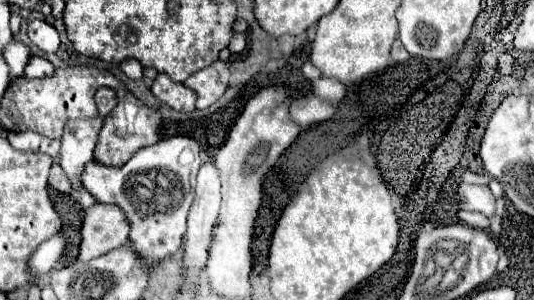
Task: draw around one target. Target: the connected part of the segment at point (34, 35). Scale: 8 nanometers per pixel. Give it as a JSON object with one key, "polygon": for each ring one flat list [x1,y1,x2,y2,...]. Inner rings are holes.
{"polygon":[[30,21,28,23,28,37,34,45,38,45,46,53,56,53,60,47,58,31,48,25,46,21]]}

